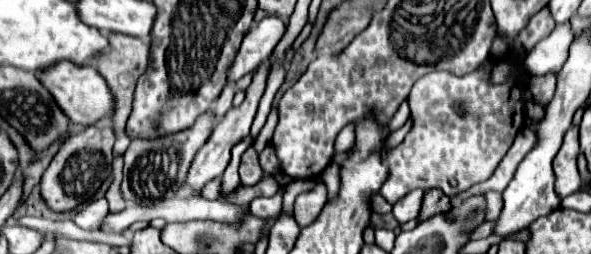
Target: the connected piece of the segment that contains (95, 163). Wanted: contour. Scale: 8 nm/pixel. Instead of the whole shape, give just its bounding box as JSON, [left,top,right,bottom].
[41,126,115,212]

